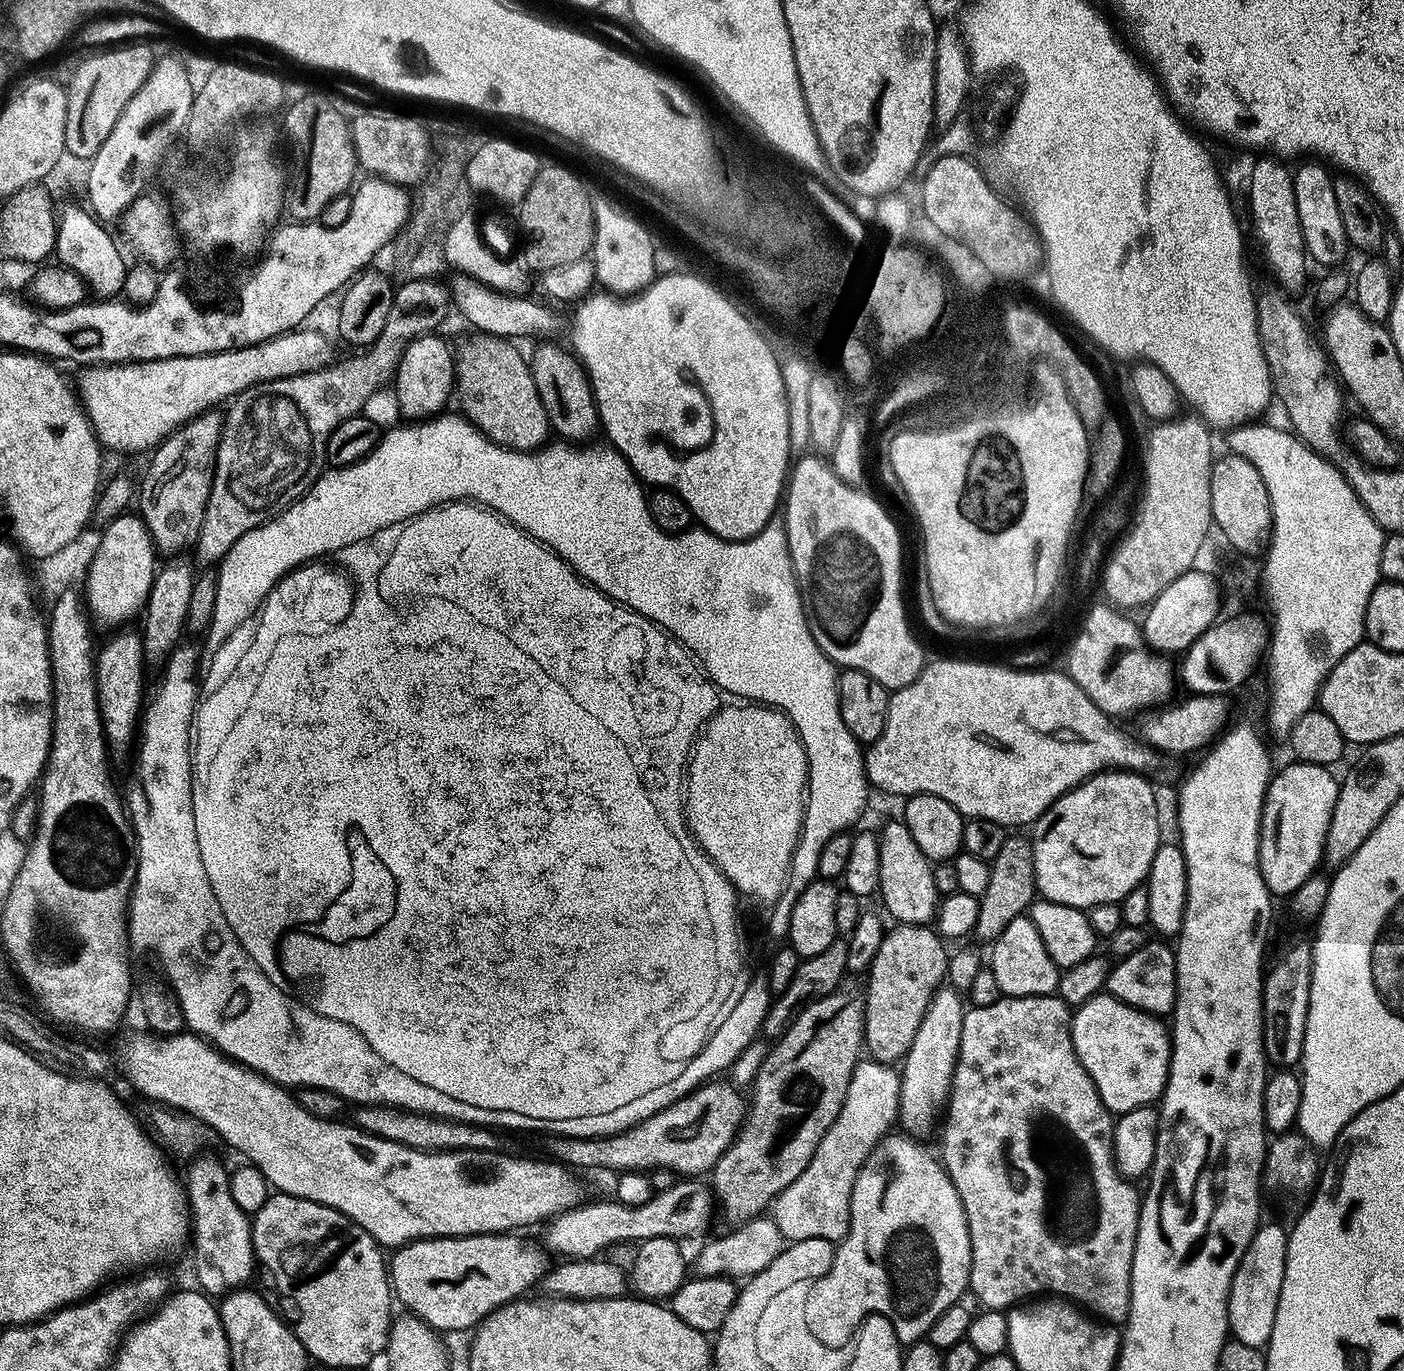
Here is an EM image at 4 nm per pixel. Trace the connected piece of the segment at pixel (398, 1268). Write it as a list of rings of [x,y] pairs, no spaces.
[[[487,1232],[485,1236],[433,1236],[431,1240],[413,1240],[395,1249],[390,1256],[390,1283],[395,1299],[399,1303],[401,1300],[413,1317],[441,1333],[475,1329],[488,1313],[523,1297],[527,1293],[524,1291],[546,1272],[545,1249],[520,1236],[523,1235],[507,1232]]]

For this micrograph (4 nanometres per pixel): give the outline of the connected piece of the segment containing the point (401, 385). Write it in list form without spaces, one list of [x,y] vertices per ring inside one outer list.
[[[436,335],[419,336],[411,341],[396,371],[396,404],[405,421],[419,422],[441,415],[452,396],[452,387],[456,384],[456,364],[452,361],[447,342]]]

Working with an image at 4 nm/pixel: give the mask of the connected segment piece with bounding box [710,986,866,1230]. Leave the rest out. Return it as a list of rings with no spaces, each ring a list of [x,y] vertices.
[[[845,986],[837,987],[836,991],[828,993],[827,996],[822,996],[813,999],[811,1002],[805,1003],[803,1007],[797,1011],[793,1021],[784,1029],[783,1036],[775,1041],[776,1044],[768,1052],[768,1057],[760,1064],[760,1069],[756,1072],[756,1081],[752,1084],[752,1100],[750,1096],[750,1103],[746,1108],[746,1115],[744,1122],[740,1126],[739,1132],[736,1134],[735,1140],[725,1152],[722,1158],[712,1169],[710,1173],[710,1187],[714,1193],[715,1199],[718,1201],[718,1212],[724,1215],[724,1220],[728,1223],[729,1229],[735,1230],[742,1224],[748,1224],[750,1221],[757,1219],[761,1215],[760,1212],[769,1207],[775,1201],[786,1186],[790,1186],[790,1182],[794,1182],[802,1174],[802,1170],[806,1170],[806,1166],[811,1162],[813,1154],[818,1150],[818,1146],[822,1142],[822,1138],[830,1130],[830,1126],[838,1118],[838,1114],[844,1105],[844,1099],[848,1093],[850,1086],[850,1078],[852,1071],[855,1070],[858,1061],[861,1059],[860,1047],[865,1047],[866,1041],[864,1039],[864,997],[866,995],[865,989],[860,988],[844,988]]]

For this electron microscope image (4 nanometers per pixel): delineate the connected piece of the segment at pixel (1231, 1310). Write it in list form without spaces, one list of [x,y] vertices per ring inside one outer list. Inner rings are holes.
[[[1261,1223],[1236,1268],[1228,1291],[1228,1331],[1238,1342],[1251,1348],[1263,1349],[1274,1330],[1287,1249],[1288,1232],[1276,1224]]]

